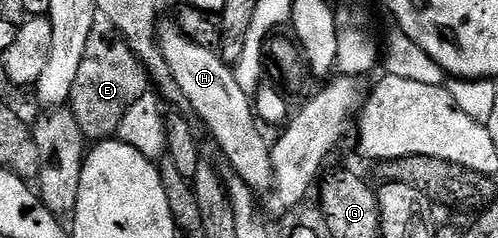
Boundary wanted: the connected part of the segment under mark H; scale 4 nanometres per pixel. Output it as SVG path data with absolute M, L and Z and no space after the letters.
M162 24L157 33L159 48L161 49L165 61L169 65L169 71L174 83L181 94L187 98L189 106L195 110L194 118L207 126L207 131L211 135L215 135L215 143L223 150L225 158L231 162L231 167L238 178L244 179L256 193L266 193L271 190L275 182L275 174L273 173L273 161L271 160L272 144L267 143L265 136L259 132L260 124L257 122L255 108L253 106L252 96L245 93L245 89L241 89L241 85L237 85L237 77L235 76L232 64L225 62L223 56L218 50L210 47L197 45L196 42L189 40L180 32L176 24Z

